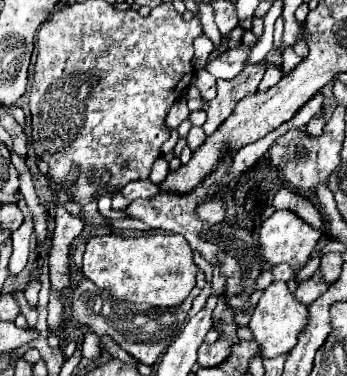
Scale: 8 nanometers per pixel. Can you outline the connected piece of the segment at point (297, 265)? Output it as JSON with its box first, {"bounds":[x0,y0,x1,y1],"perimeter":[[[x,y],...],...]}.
{"bounds":[260,210,324,270],"perimeter":[[[276,210],[260,228],[260,246],[262,256],[268,264],[290,264],[294,270],[300,270],[312,256],[318,240],[324,236],[324,230],[308,226],[290,210]]]}

